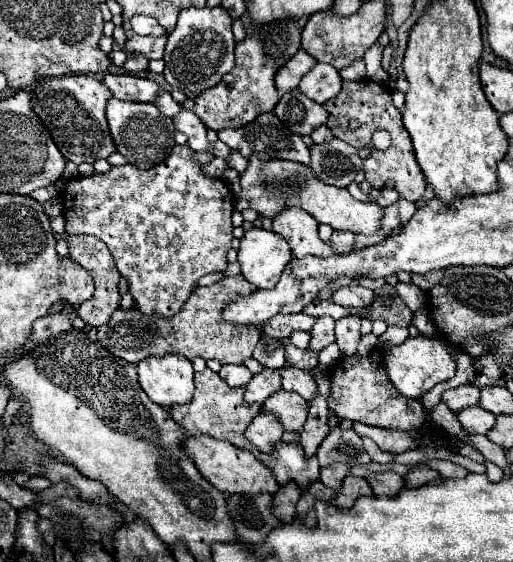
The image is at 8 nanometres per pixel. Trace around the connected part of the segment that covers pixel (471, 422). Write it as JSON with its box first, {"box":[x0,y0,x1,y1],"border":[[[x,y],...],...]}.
{"box":[456,405,496,435],"border":[[[480,405],[466,407],[460,413],[456,413],[456,417],[468,433],[482,433],[482,435],[486,435],[494,427],[494,421],[496,421],[496,417],[490,411],[482,409]]]}

